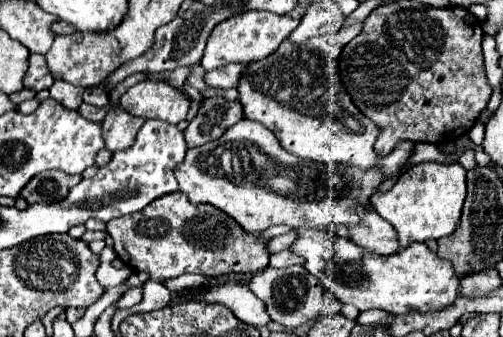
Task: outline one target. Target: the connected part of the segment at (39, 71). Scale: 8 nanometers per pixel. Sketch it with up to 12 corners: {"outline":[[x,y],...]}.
{"outline":[[31,54],[23,86],[39,92],[53,84],[45,56]]}

